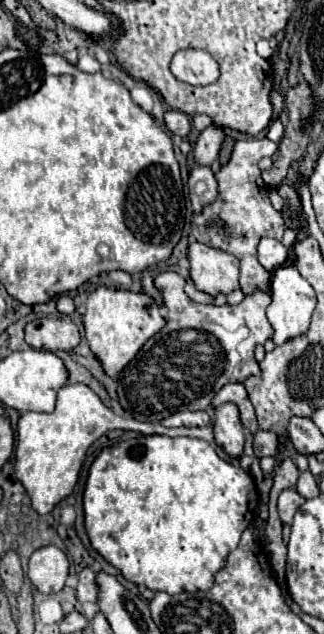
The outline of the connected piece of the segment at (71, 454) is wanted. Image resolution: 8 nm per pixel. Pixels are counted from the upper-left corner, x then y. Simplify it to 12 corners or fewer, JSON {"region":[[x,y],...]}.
{"region":[[86,384],[58,390],[54,412],[24,412],[16,478],[48,514],[78,482],[108,430],[194,436],[114,414]]}

